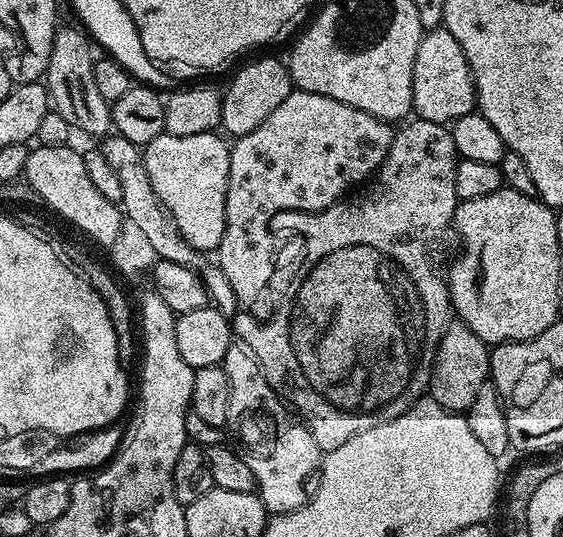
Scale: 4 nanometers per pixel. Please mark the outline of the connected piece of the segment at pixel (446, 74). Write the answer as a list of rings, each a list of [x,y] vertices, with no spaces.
[[[440,25],[428,30],[417,45],[417,57],[413,57],[413,97],[411,105],[414,114],[425,121],[454,124],[456,119],[472,114],[476,110],[475,82],[465,61],[457,37]]]

